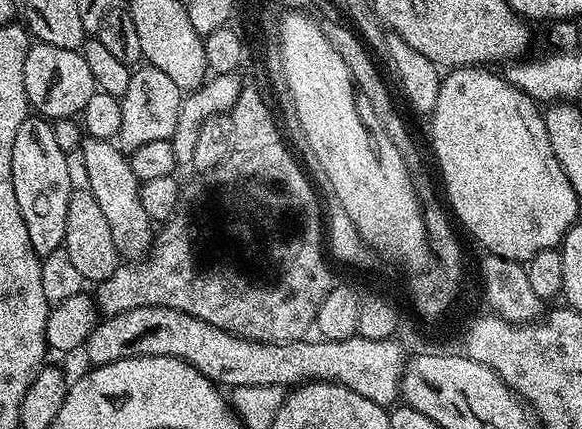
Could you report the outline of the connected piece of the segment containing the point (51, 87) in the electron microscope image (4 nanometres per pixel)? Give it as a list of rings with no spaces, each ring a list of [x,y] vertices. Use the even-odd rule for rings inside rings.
[[[34,42],[30,46],[27,61],[23,61],[23,89],[27,89],[30,108],[40,118],[50,121],[80,116],[87,101],[91,101],[93,94],[98,91],[95,77],[91,77],[91,69],[87,66],[84,54],[80,50],[59,49],[59,45],[47,45],[39,42]]]

